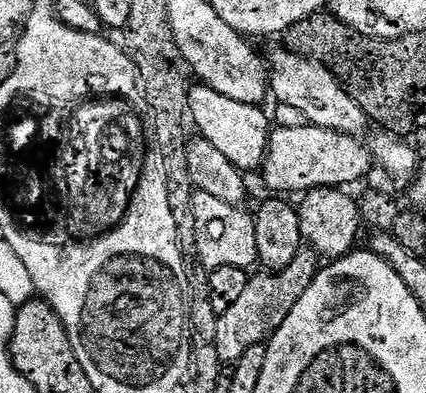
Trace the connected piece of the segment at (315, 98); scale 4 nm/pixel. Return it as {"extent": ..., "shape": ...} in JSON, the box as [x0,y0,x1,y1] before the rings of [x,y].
{"extent":[269,48,369,136],"shape":[[[280,48],[269,57],[269,90],[276,103],[297,108],[310,125],[354,136],[363,136],[369,127],[366,112],[347,95],[347,89],[331,70],[292,50]]]}

